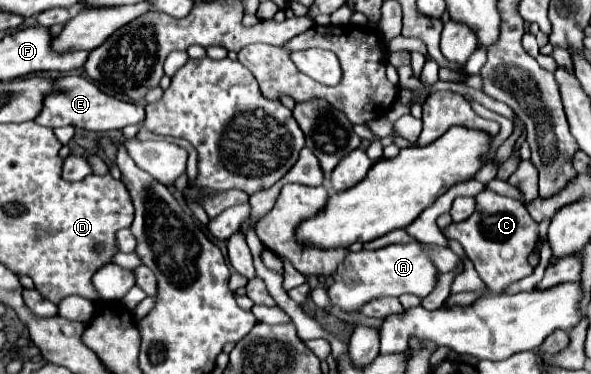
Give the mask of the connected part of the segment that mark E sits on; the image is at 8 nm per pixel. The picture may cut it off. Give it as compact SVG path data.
M68 75L64 79L58 79L56 89L60 93L48 95L40 115L34 119L42 127L56 129L56 127L72 125L72 127L82 127L82 129L96 131L96 133L106 133L106 131L124 129L126 125L138 125L140 121L144 121L144 107L142 105L126 103L116 97L110 97L110 95L102 93L92 81L82 79L78 75Z

